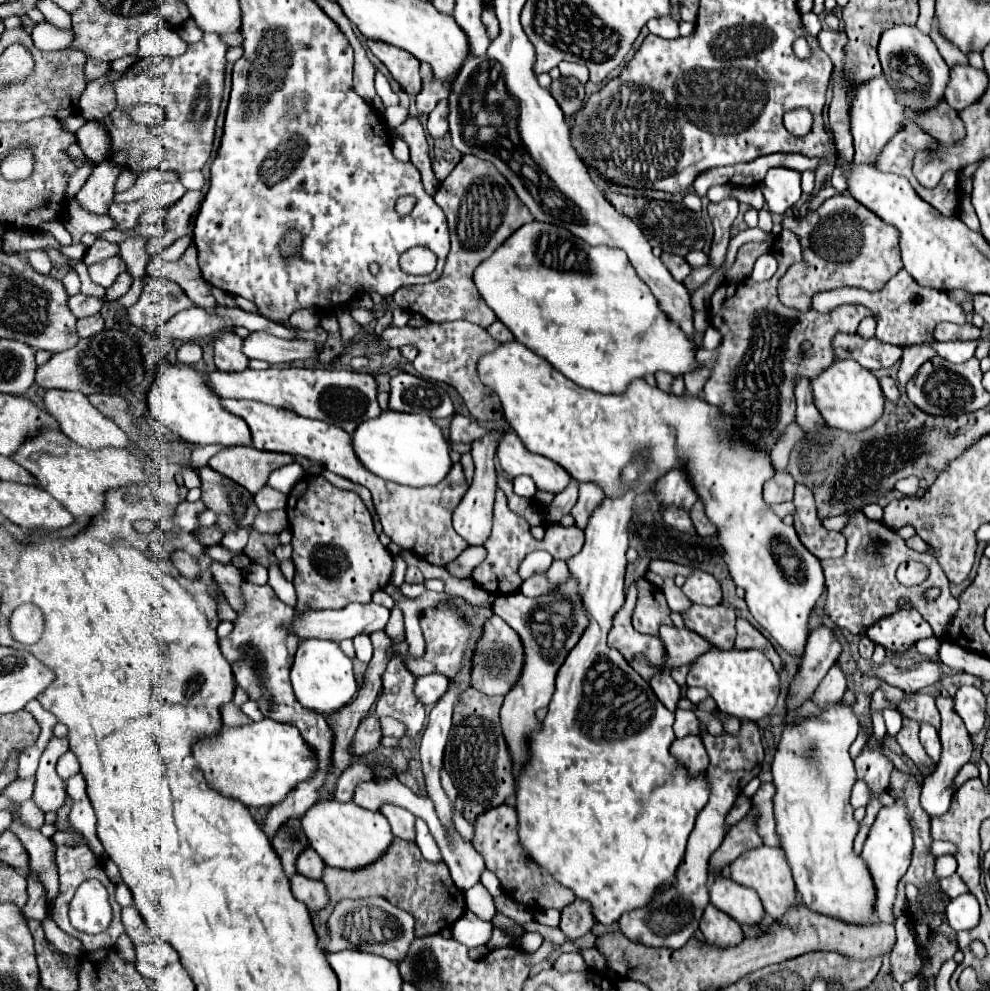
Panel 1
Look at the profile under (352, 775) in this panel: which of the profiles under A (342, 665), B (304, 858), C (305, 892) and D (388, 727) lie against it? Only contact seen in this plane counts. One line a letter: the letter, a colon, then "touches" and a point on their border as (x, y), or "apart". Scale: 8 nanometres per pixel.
A: apart
B: apart
C: apart
D: apart

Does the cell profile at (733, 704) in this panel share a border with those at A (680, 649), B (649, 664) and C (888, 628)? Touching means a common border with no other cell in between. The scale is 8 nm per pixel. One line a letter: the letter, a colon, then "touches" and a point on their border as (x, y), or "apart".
A: touches (701, 653)
B: apart
C: apart

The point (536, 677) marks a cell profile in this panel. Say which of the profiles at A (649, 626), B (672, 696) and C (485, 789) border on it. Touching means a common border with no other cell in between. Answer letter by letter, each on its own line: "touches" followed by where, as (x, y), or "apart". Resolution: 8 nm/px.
A: apart
B: apart
C: touches (504, 735)

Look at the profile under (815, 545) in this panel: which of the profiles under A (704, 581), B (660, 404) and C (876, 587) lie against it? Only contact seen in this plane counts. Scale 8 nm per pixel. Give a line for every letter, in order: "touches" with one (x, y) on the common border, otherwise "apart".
A: apart
B: touches (806, 547)
C: touches (845, 549)

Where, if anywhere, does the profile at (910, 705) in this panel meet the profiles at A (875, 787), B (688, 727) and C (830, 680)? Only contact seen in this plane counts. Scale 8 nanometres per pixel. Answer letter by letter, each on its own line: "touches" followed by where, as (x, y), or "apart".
A: apart
B: apart
C: apart

